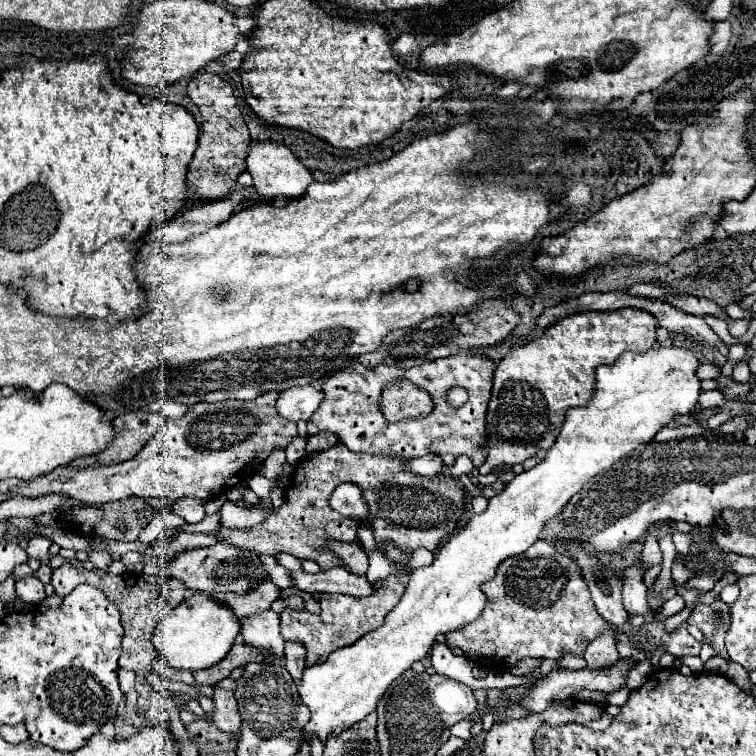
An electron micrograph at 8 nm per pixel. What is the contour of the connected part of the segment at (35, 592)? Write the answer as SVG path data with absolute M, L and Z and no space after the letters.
M24 576L16 580L16 596L26 604L40 604L46 598L44 584L36 576Z

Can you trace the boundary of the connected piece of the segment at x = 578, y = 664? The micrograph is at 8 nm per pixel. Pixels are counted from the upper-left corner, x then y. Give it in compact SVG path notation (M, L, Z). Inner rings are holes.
M562 652L560 658L556 660L556 670L580 670L584 666L586 666L586 660L572 652Z

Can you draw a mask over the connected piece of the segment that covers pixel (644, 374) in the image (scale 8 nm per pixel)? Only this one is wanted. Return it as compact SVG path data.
M656 346L644 352L642 356L634 356L632 352L624 352L614 364L598 366L596 368L596 382L594 382L594 396L588 400L586 406L574 406L566 412L562 432L554 446L546 452L546 458L536 464L532 470L518 474L506 490L496 494L488 500L488 508L484 514L474 514L468 524L452 534L450 540L442 544L434 564L426 568L418 568L412 572L406 592L398 606L386 616L384 624L374 632L368 632L352 646L338 648L330 654L330 658L322 664L314 664L312 668L304 670L304 678L298 684L298 694L302 702L310 710L310 720L302 728L302 744L306 744L312 736L326 742L328 736L340 734L344 728L350 728L354 722L368 716L386 688L412 666L412 662L422 660L436 642L436 636L462 628L464 624L476 620L486 604L486 596L482 596L480 584L494 578L494 572L502 560L508 556L516 556L526 552L538 538L546 524L546 520L554 518L568 500L598 472L610 468L616 460L628 456L638 444L650 442L654 434L668 426L676 416L688 414L694 410L698 396L700 396L700 380L696 378L696 368L700 360L692 350L684 350L678 346Z

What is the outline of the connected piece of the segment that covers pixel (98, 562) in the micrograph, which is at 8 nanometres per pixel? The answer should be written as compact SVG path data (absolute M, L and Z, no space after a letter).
M96 546L90 548L88 560L90 560L96 568L102 568L102 570L106 570L106 568L114 562L114 558L112 558L110 552L106 552L106 550L96 550Z

